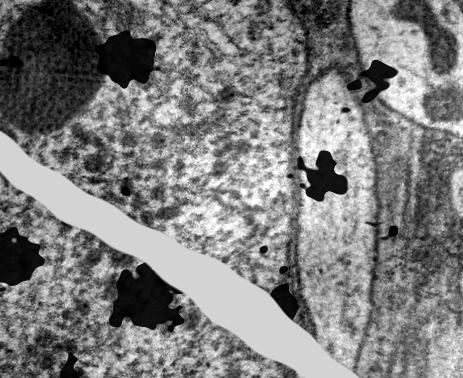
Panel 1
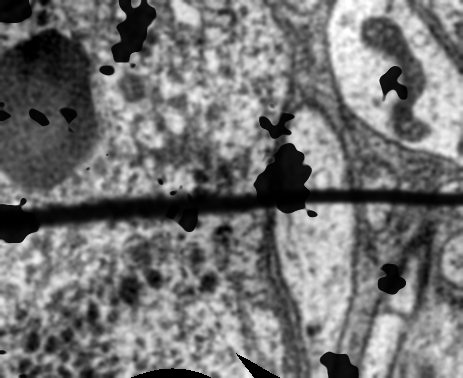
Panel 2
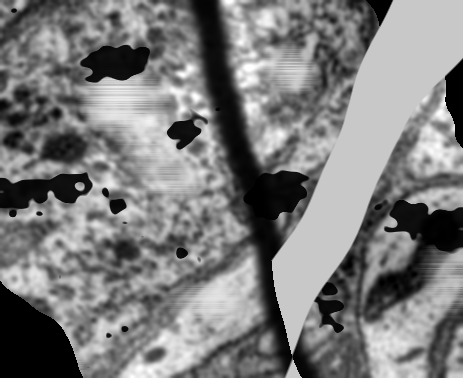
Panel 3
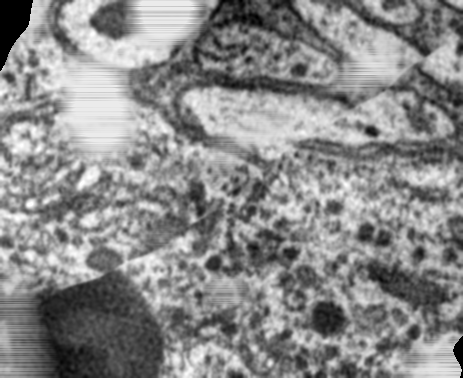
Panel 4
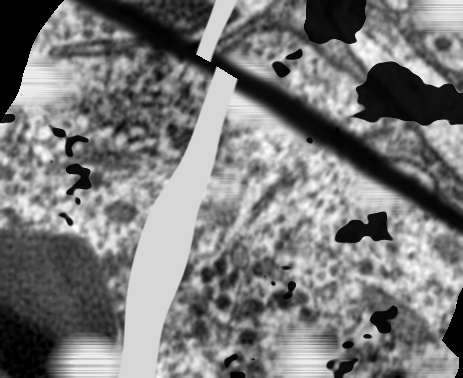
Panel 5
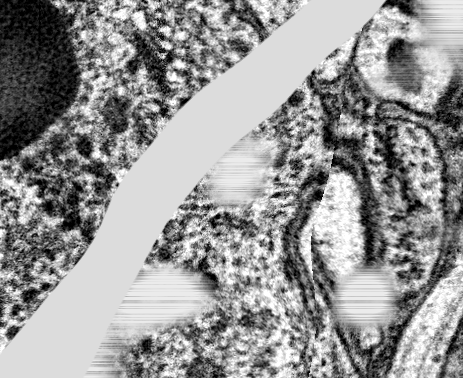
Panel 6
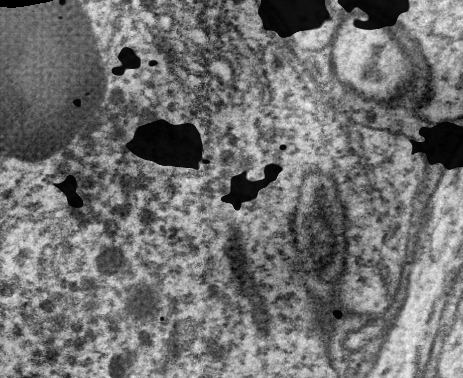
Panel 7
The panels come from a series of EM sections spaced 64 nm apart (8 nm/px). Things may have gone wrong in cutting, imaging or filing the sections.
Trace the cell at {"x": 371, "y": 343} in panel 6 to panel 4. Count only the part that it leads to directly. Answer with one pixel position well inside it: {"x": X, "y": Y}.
{"x": 303, "y": 128}

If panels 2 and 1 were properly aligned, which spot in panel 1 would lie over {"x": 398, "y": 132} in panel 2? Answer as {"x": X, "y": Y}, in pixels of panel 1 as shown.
{"x": 419, "y": 109}

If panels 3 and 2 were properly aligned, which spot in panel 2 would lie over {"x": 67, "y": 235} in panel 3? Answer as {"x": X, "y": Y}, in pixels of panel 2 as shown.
{"x": 196, "y": 345}

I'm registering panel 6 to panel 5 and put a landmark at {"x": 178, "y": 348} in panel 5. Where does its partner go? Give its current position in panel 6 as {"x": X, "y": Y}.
{"x": 29, "y": 180}

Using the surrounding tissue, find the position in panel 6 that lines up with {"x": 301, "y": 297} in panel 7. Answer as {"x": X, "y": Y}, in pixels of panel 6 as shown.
{"x": 324, "y": 292}

